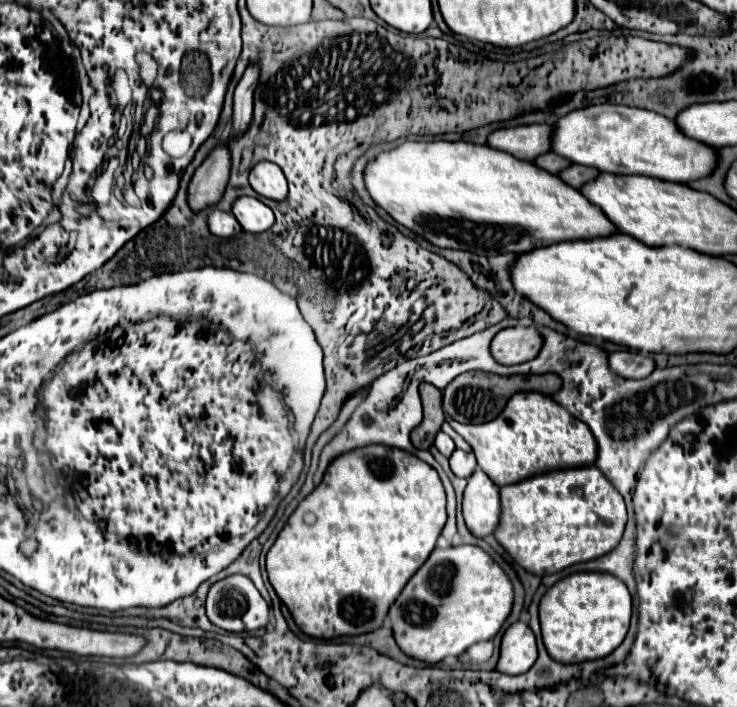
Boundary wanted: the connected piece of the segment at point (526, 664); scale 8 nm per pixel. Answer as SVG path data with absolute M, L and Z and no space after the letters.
M516 622L502 636L500 660L496 670L510 676L524 674L534 666L536 658L538 658L538 650L532 630L524 622Z

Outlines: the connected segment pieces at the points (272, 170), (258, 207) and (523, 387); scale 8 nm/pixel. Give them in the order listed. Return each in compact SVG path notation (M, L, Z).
M258 162L250 170L250 186L270 200L284 200L288 194L284 172L272 162Z
M240 196L232 204L232 214L236 216L236 220L246 232L254 232L254 234L266 232L274 224L274 212L258 198L250 198L250 196Z
M466 372L460 374L448 384L442 392L442 408L444 414L462 424L484 424L494 420L506 406L508 398L516 392L536 390L542 394L554 394L560 390L562 380L556 374L542 374L542 376L498 376L498 374L484 374L484 372Z

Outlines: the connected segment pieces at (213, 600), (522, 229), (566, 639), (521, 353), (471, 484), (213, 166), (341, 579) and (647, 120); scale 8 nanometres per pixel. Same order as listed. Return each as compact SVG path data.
M228 576L216 582L206 598L206 612L212 624L228 632L246 632L258 628L270 628L270 606L260 596L256 586L246 576Z
M406 140L404 144L396 146L394 150L386 150L380 152L374 160L370 160L364 168L364 184L366 190L370 194L370 198L374 200L376 206L384 208L398 224L406 226L408 230L412 230L416 236L422 236L424 240L428 240L434 246L440 248L450 248L450 250L466 250L466 252L474 252L478 256L498 256L498 254L522 254L528 252L532 248L538 246L548 246L554 242L564 242L564 240L588 240L588 238L596 238L596 236L610 236L616 232L616 228L612 228L612 222L606 220L604 212L600 212L600 208L596 208L594 204L588 204L588 200L584 200L584 196L580 196L578 190L574 190L572 186L564 184L558 176L534 166L532 162L522 162L516 160L510 154L504 154L500 150L494 150L490 146L478 146L478 144L470 144L470 142L412 142Z
M576 572L558 580L540 600L542 640L556 662L578 664L608 656L628 634L632 596L622 580L608 572Z
M514 326L500 330L490 344L490 354L504 366L514 366L532 360L542 346L542 338L536 328Z
M478 468L470 478L464 490L462 512L468 530L484 538L494 534L500 524L500 488Z
M216 146L210 156L202 162L202 166L194 172L192 182L188 186L188 204L192 210L202 210L206 206L214 206L228 182L230 174L230 156L226 146Z
M382 444L356 448L332 460L322 484L292 512L266 556L268 578L304 634L324 640L368 634L382 626L396 596L434 550L444 524L446 494L430 464Z
M598 104L582 110L572 110L552 124L550 150L566 160L582 166L592 166L612 174L646 174L668 182L688 182L708 176L716 164L716 150L688 140L676 132L672 120L642 108Z

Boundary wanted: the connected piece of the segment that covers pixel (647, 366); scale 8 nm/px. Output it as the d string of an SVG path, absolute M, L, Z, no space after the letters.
M618 350L608 356L608 366L622 378L644 378L654 370L654 360L634 350Z

